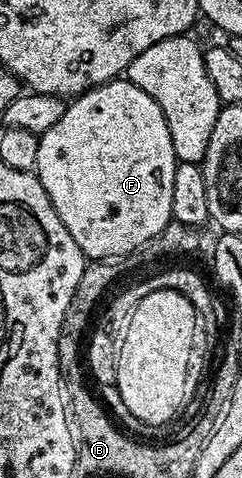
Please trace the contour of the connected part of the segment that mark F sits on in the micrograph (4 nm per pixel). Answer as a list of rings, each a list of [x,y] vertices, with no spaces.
[[[116,78],[107,84],[98,84],[96,88],[90,88],[83,95],[74,97],[67,104],[65,114],[61,114],[57,126],[49,126],[49,130],[45,130],[38,139],[37,158],[33,171],[38,176],[41,186],[45,186],[45,194],[49,194],[49,202],[53,202],[53,210],[57,210],[57,218],[65,222],[65,230],[73,234],[73,242],[77,242],[77,246],[88,261],[123,258],[119,256],[127,256],[130,252],[145,247],[150,240],[155,240],[158,236],[160,239],[166,233],[167,226],[173,219],[171,214],[173,174],[177,161],[173,150],[173,138],[169,138],[169,126],[165,122],[165,114],[161,106],[157,106],[157,102],[153,102],[153,98],[149,98],[149,94],[141,90],[141,86],[126,78]]]

